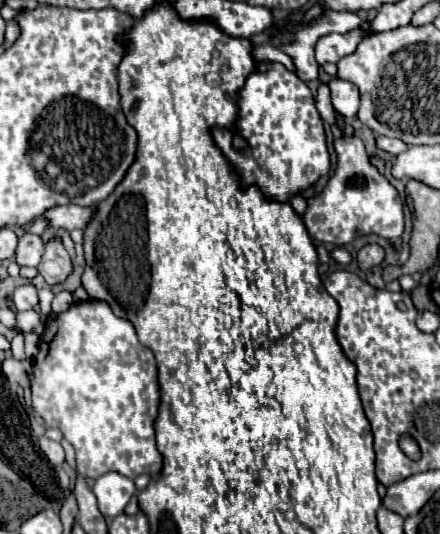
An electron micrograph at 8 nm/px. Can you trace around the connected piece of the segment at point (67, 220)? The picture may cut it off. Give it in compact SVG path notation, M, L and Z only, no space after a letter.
M76 204L68 206L54 206L52 210L46 210L40 218L44 218L52 228L64 228L64 230L74 230L74 228L84 228L88 220L92 218L92 206L80 208Z

